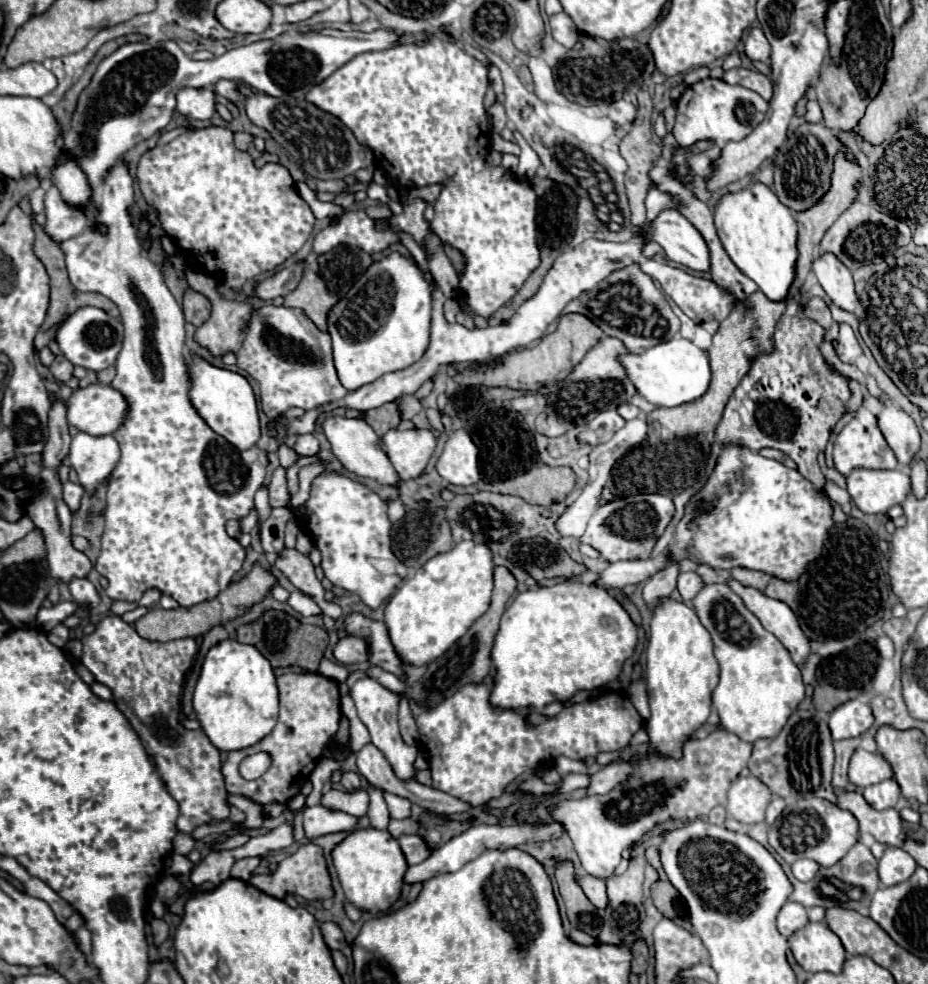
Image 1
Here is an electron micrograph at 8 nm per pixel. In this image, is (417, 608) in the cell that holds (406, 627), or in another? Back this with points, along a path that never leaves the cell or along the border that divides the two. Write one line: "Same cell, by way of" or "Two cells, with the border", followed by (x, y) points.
Same cell, by way of (413, 622)

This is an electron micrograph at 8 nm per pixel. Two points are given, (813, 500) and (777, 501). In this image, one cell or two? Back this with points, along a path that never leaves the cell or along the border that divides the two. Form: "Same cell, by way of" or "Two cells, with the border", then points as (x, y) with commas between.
Same cell, by way of (810, 503), (800, 513)

